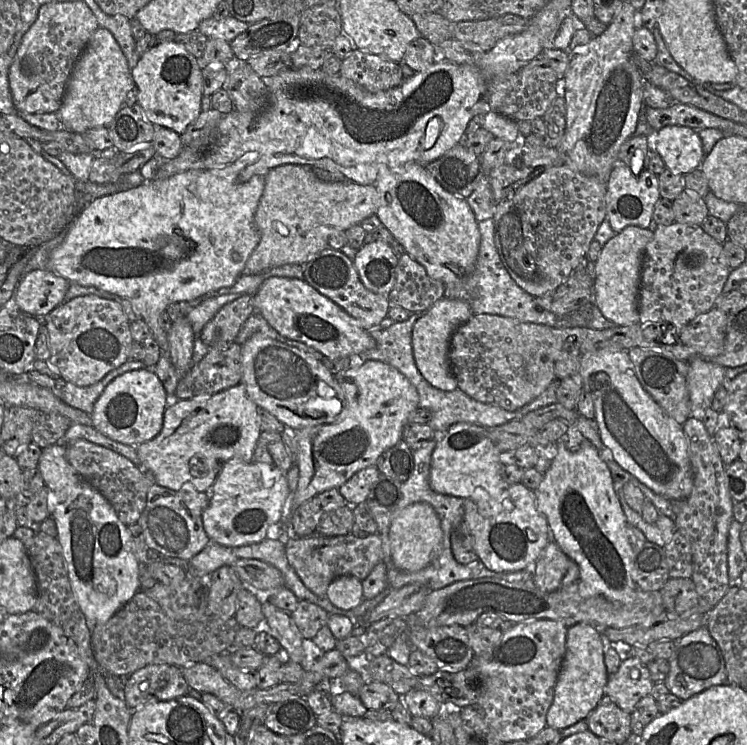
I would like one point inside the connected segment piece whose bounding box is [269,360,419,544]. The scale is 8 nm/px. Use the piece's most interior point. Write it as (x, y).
(379, 400)

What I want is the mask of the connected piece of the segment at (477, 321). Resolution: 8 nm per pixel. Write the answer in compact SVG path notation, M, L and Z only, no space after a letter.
M476 314L463 323L453 333L449 345L451 371L457 380L458 389L469 397L482 403L499 406L507 411L515 411L536 399L549 384L555 380L572 377L579 371L582 358L588 352L599 349L611 351L629 350L633 347L649 348L659 352L671 353L676 359L690 361L697 356L693 349L685 346L679 338L673 342L647 340L642 326L614 326L595 330L585 327L556 328L542 324L524 323L494 314Z

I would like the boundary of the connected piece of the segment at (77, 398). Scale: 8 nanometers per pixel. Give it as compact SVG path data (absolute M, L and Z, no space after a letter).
M129 359L120 367L110 371L102 380L95 384L80 387L72 383L64 383L60 387L51 389L54 394L69 406L92 414L94 404L105 387L116 377L128 371L146 368L143 361Z

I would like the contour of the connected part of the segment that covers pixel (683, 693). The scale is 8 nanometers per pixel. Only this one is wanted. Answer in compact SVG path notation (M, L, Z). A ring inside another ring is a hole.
M700 627L674 640L675 649L667 660L670 670L664 684L669 692L684 701L712 686L727 683L727 672L722 651L710 635L708 628Z

